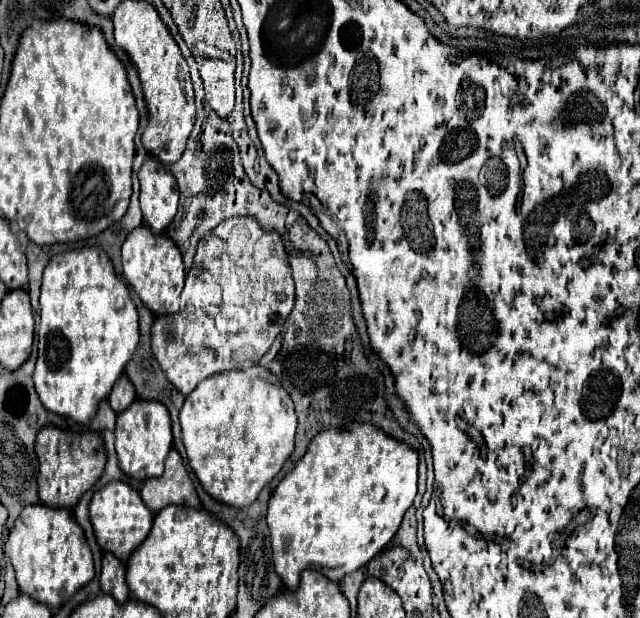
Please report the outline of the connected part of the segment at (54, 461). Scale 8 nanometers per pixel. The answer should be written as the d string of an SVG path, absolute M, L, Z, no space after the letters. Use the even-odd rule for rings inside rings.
M43 428L37 434L35 452L39 456L39 498L53 508L73 510L79 498L101 478L107 454L101 436L95 432L69 434L59 428Z

